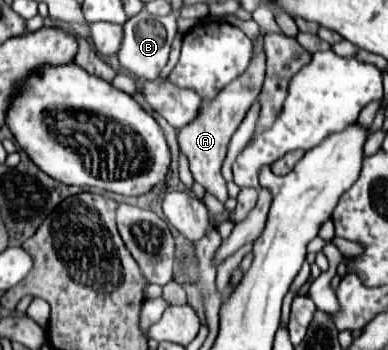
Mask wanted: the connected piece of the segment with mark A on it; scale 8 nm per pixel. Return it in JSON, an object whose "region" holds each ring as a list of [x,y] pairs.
{"region":[[[261,31],[253,39],[253,57],[251,57],[251,65],[247,67],[247,73],[243,73],[243,77],[237,77],[235,81],[225,85],[219,91],[219,97],[215,97],[215,101],[201,101],[199,117],[191,121],[191,125],[179,131],[179,147],[189,159],[193,179],[201,183],[209,193],[213,193],[219,201],[227,201],[229,197],[225,179],[221,175],[221,163],[225,159],[227,145],[231,141],[231,135],[237,131],[243,117],[247,115],[249,107],[257,99],[263,85],[263,77],[265,77],[265,53],[263,53],[263,31]]]}

